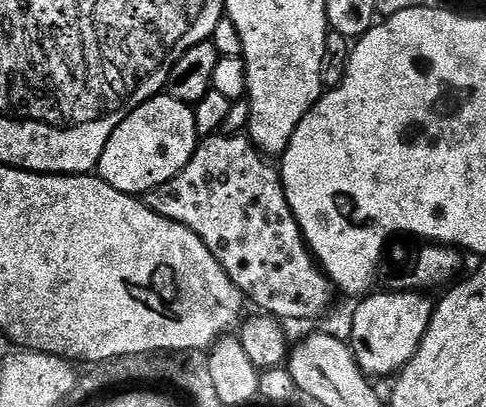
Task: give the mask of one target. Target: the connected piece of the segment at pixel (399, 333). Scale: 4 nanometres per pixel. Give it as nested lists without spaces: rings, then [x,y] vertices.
[[[375,291],[362,298],[351,317],[349,344],[357,363],[372,379],[398,374],[413,359],[431,322],[433,301],[422,292]]]

